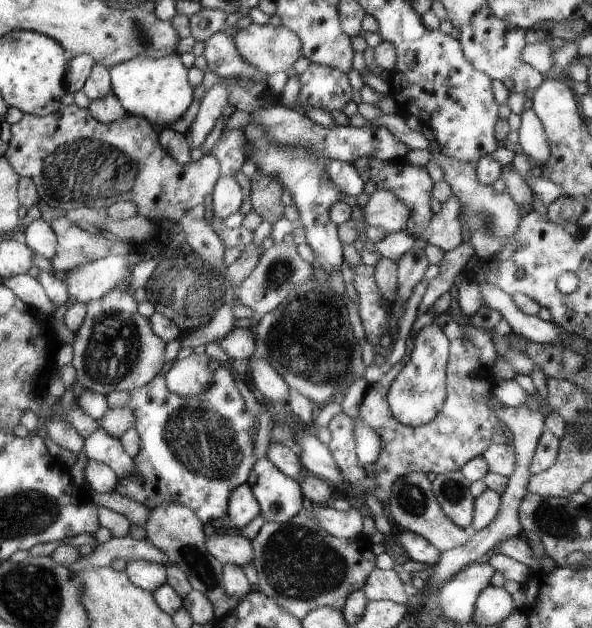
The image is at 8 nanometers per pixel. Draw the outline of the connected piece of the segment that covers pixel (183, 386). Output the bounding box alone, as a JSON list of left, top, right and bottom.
[165,354,214,397]

